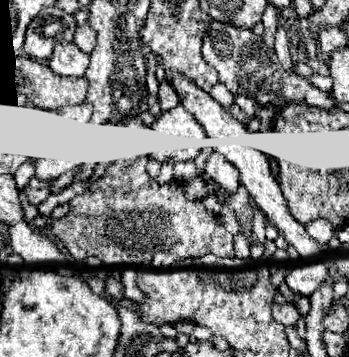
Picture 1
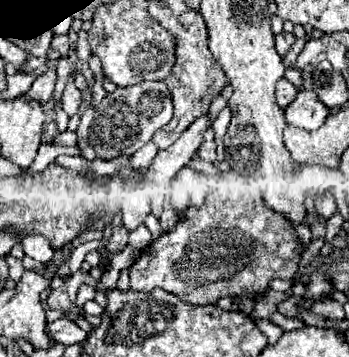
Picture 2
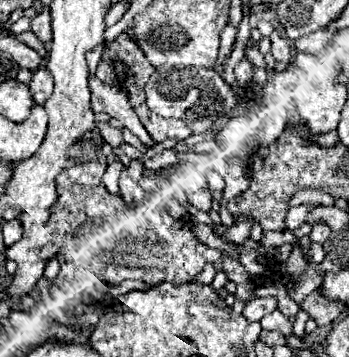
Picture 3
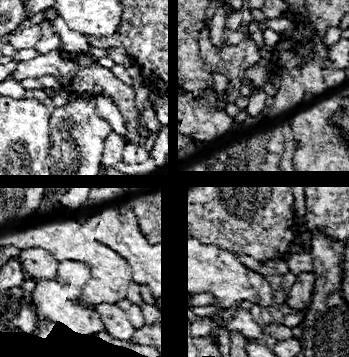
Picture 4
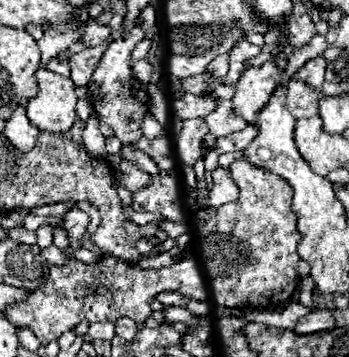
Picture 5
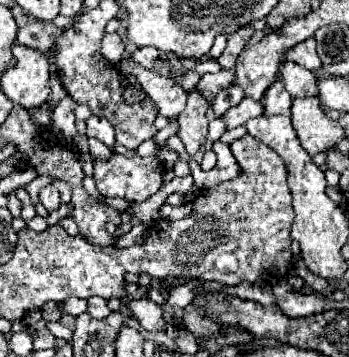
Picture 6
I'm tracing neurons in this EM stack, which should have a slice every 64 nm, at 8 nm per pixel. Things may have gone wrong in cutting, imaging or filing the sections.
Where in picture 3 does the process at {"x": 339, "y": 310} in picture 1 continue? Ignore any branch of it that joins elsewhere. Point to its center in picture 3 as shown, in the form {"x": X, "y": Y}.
{"x": 276, "y": 322}

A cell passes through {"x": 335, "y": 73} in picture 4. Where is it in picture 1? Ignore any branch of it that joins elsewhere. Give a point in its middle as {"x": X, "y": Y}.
{"x": 302, "y": 280}

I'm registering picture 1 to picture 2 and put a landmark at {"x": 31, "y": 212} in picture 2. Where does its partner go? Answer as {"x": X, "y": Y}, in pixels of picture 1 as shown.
{"x": 329, "y": 193}

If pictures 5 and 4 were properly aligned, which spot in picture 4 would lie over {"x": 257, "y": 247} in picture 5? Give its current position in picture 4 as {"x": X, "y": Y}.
{"x": 234, "y": 216}

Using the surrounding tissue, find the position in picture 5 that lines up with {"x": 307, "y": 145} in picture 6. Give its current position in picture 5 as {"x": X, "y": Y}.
{"x": 316, "y": 165}

